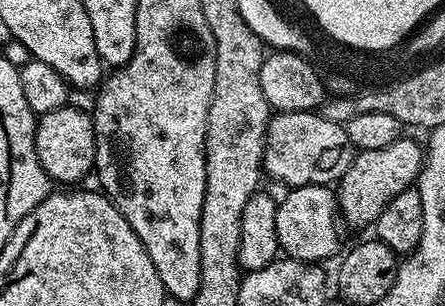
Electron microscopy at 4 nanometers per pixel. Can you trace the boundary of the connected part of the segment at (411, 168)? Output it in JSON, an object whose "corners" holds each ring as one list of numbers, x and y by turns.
{"corners":[[403,137,392,141,392,145,384,145,384,149,368,149,355,154,352,165,342,174,336,184,336,198,341,218,358,227,369,228,380,213,396,197,396,193,404,193,404,189,415,186,418,174,422,172,424,147,421,142]]}

